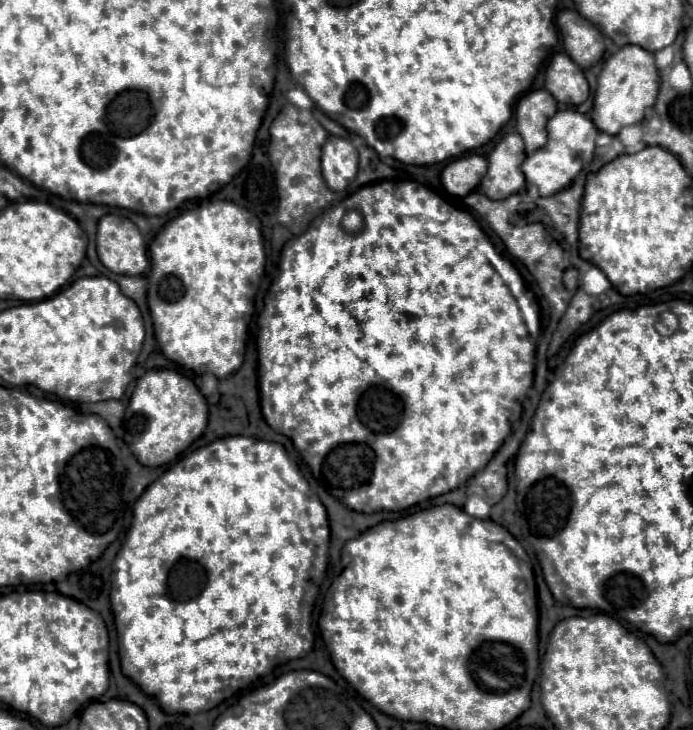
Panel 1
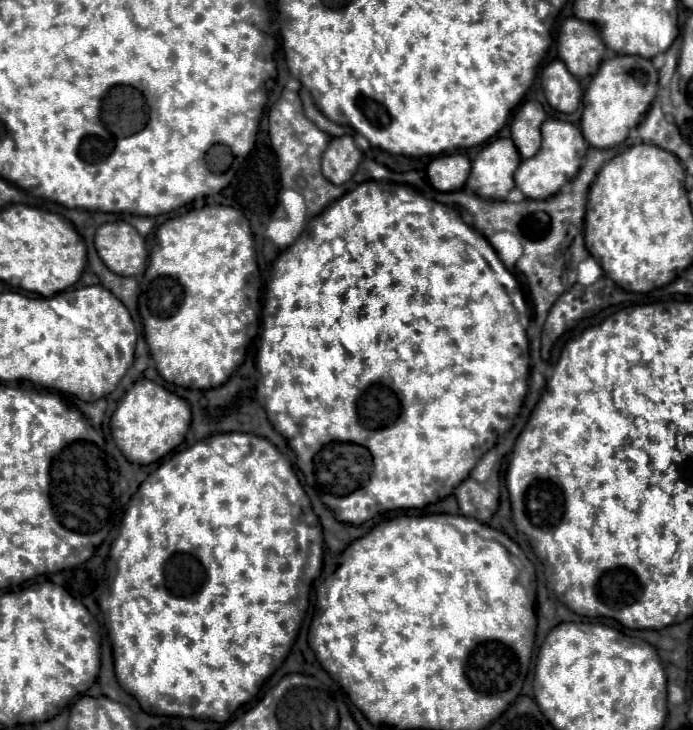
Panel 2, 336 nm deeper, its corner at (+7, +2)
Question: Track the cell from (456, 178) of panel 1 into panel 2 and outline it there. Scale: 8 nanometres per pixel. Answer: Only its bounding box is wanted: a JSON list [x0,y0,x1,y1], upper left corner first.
[427,154,471,192]

